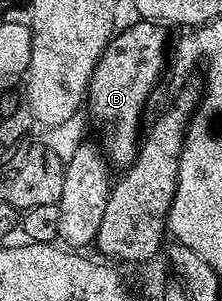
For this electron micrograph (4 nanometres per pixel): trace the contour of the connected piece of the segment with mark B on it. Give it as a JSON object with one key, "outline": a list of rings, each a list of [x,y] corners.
{"outline":[[[139,19],[133,22],[129,29],[121,28],[102,51],[86,94],[86,109],[104,124],[102,145],[107,160],[119,167],[131,165],[136,157],[138,138],[142,133],[140,116],[144,113],[144,104],[152,88],[159,83],[164,73],[164,56],[170,53],[168,41],[164,38],[165,30],[161,26]]]}

